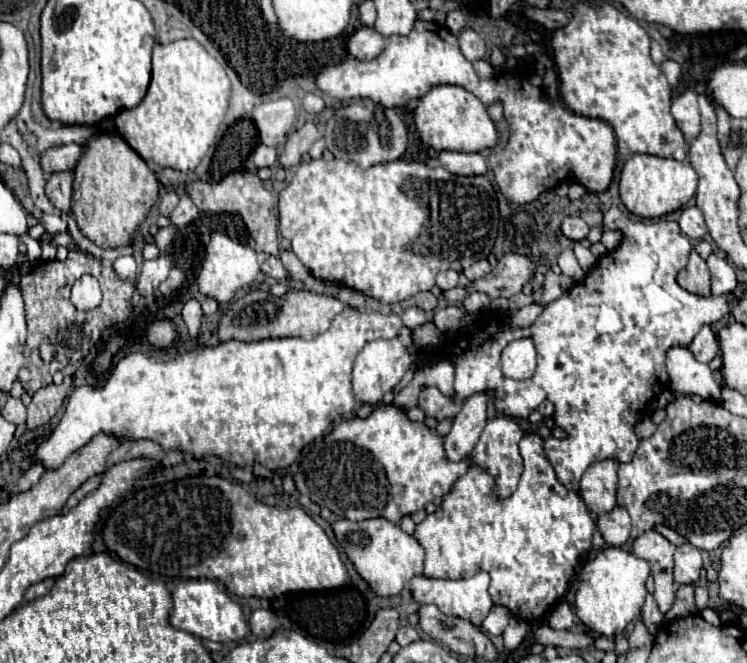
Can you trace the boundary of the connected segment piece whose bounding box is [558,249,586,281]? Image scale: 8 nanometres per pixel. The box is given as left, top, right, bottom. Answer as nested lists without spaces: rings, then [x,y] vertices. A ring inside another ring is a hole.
[[[564,249],[564,251],[558,255],[558,265],[560,265],[560,269],[562,269],[564,275],[574,277],[576,281],[582,281],[582,279],[586,277],[586,273],[580,269],[580,265],[578,265],[572,249]]]

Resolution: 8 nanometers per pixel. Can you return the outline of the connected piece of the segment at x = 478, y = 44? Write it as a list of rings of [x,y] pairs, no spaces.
[[[472,29],[460,31],[458,41],[460,41],[460,49],[468,61],[476,61],[476,59],[482,59],[486,55],[484,39],[476,31],[472,31]]]

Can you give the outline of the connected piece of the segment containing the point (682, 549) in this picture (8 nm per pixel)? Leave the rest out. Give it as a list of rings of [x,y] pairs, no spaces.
[[[690,543],[678,545],[674,553],[674,581],[680,585],[690,585],[698,581],[700,569],[702,569],[700,551]]]

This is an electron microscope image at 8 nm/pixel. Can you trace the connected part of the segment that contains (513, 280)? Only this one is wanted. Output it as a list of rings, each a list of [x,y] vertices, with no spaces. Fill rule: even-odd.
[[[508,253],[498,261],[498,265],[492,269],[490,275],[476,279],[474,283],[468,283],[468,287],[454,287],[450,291],[444,291],[442,295],[450,303],[464,301],[474,291],[486,293],[490,299],[496,297],[510,299],[512,295],[522,291],[524,283],[532,279],[534,271],[536,271],[536,263],[532,261],[532,257]]]

